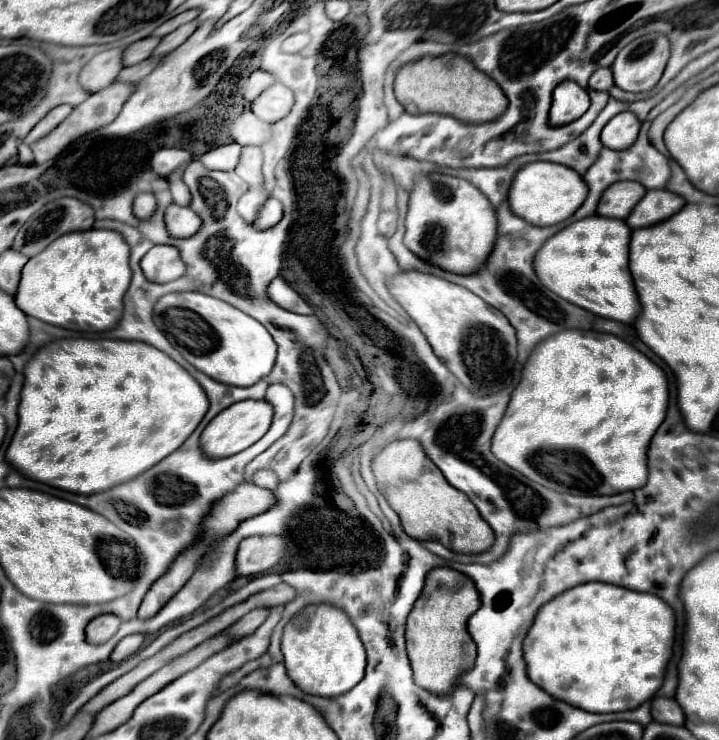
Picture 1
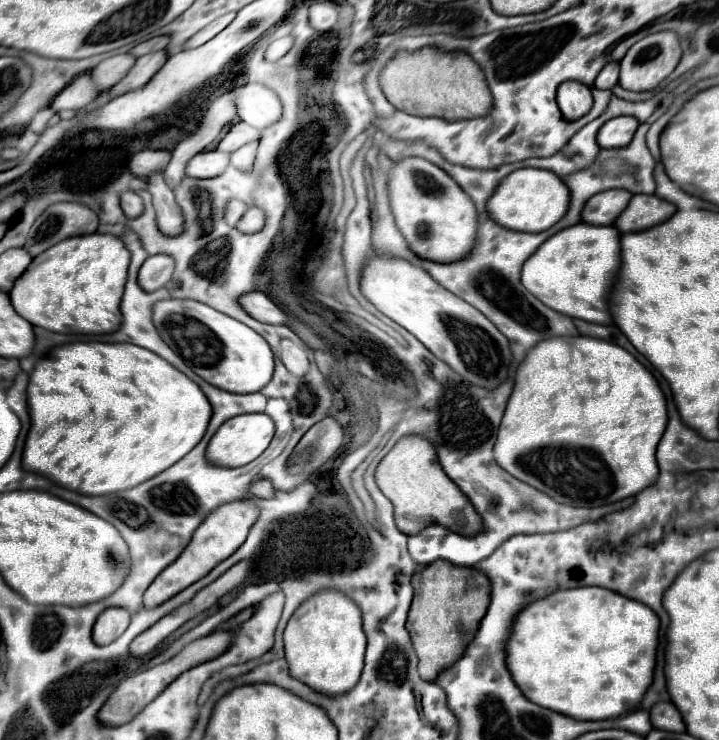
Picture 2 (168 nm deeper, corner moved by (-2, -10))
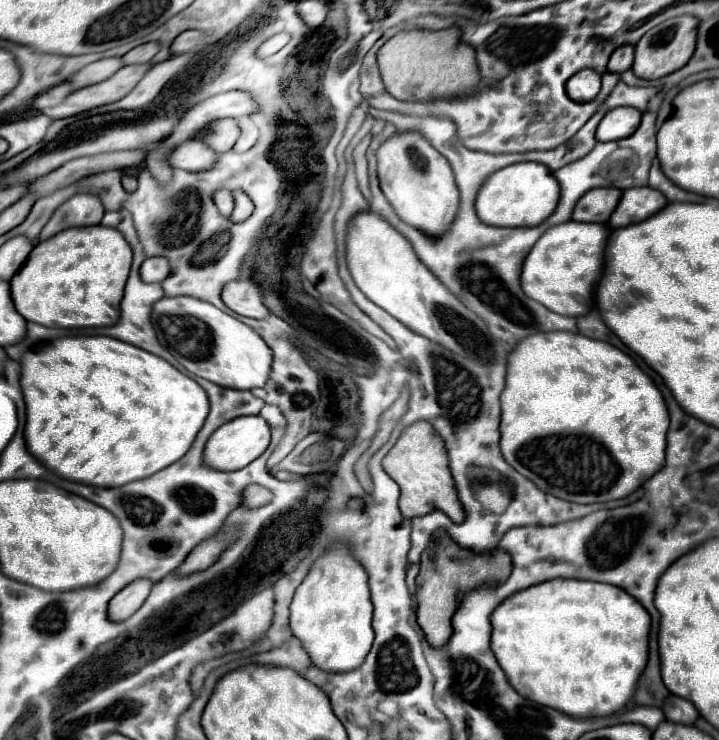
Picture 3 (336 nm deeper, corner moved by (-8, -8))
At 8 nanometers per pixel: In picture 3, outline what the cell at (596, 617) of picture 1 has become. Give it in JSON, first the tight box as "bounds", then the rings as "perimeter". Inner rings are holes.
{"bounds":[491,579,651,717],"perimeter":[[[553,579],[507,597],[491,615],[491,649],[509,683],[525,699],[549,705],[571,717],[603,717],[627,705],[647,665],[651,615],[629,593],[615,585]]]}

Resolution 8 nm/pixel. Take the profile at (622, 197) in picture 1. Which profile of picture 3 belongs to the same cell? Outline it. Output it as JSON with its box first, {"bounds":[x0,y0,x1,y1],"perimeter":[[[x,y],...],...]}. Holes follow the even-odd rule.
{"bounds":[573,189,621,223],"perimeter":[[[591,189],[585,193],[573,211],[573,221],[587,221],[587,223],[607,223],[617,203],[621,199],[621,189]]]}

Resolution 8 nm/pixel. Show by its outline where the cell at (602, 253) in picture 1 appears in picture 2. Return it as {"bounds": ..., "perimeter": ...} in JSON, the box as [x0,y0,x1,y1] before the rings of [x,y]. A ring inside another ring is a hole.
{"bounds":[521,223,619,325],"perimeter":[[[577,223],[549,237],[525,261],[521,283],[557,313],[609,325],[607,291],[611,291],[611,283],[615,283],[615,271],[619,271],[619,231],[611,225],[591,227],[587,223]]]}

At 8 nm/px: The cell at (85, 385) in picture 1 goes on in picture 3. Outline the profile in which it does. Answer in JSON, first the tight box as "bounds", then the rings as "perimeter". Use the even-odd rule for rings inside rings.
{"bounds":[21,337,209,487],"perimeter":[[[61,337],[55,339],[51,343],[49,349],[45,351],[29,351],[23,355],[21,359],[21,387],[23,387],[23,395],[25,395],[25,403],[27,403],[27,423],[25,423],[25,441],[27,441],[27,449],[29,453],[43,465],[47,465],[49,469],[59,471],[63,477],[77,481],[77,483],[85,483],[85,485],[95,485],[95,487],[121,487],[125,483],[137,481],[137,479],[145,479],[151,477],[153,473],[165,469],[167,465],[179,461],[189,447],[193,445],[197,433],[201,431],[205,417],[209,413],[209,397],[205,397],[205,389],[201,389],[201,385],[197,385],[189,375],[181,373],[179,369],[175,369],[169,361],[165,361],[163,357],[157,357],[149,351],[143,351],[131,343],[113,339],[113,337]]]}

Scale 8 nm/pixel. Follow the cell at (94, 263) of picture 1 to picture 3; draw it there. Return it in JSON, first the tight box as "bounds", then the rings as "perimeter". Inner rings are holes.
{"bounds":[11,225,131,329],"perimeter":[[[103,225],[65,229],[57,233],[57,237],[35,245],[25,265],[17,271],[17,277],[11,279],[11,297],[19,315],[23,315],[27,321],[45,327],[55,325],[65,329],[109,327],[115,325],[119,319],[119,303],[123,299],[125,277],[129,277],[129,265],[131,265],[131,249],[125,237],[117,233],[117,229]]]}

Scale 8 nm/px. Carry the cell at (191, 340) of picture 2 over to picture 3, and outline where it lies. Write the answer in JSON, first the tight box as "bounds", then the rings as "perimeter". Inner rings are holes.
{"bounds":[151,297,273,389],"perimeter":[[[163,297],[161,301],[157,301],[153,305],[151,321],[157,331],[159,341],[175,355],[175,359],[189,373],[193,373],[197,377],[203,377],[207,381],[213,381],[213,383],[217,383],[221,387],[229,387],[229,389],[255,389],[255,387],[263,387],[265,381],[269,379],[271,365],[273,365],[273,351],[269,351],[265,341],[261,341],[261,335],[255,329],[251,329],[249,325],[223,313],[221,309],[217,309],[215,305],[211,305],[207,301],[193,299],[193,297]]]}

